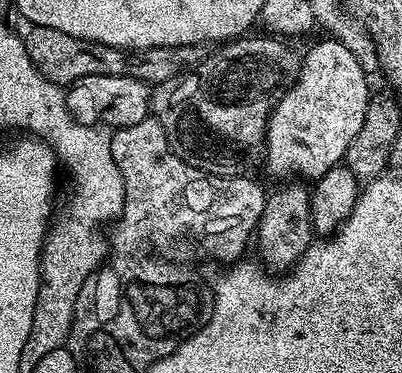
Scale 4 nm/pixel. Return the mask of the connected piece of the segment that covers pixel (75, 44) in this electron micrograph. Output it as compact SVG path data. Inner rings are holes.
M34 25L28 31L30 33L23 37L27 55L31 55L31 63L35 63L38 71L51 79L51 83L68 87L87 75L127 75L141 81L141 49L120 49L84 41L75 35L55 31L55 27Z

